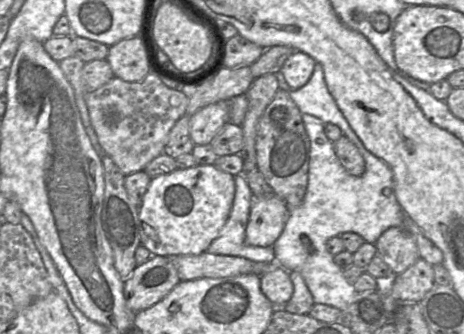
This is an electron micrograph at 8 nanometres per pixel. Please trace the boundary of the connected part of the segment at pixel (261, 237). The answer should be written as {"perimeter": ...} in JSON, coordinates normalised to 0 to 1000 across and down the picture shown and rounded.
{"perimeter":[[[595,584],[552,593],[530,686],[539,737],[588,740],[612,692],[625,650],[616,608]]]}

